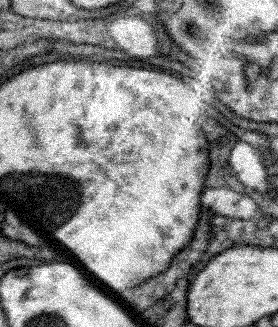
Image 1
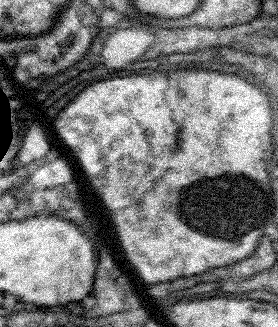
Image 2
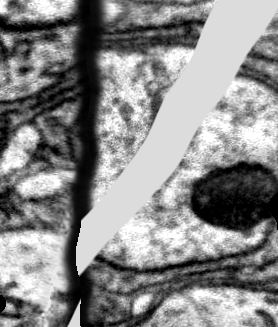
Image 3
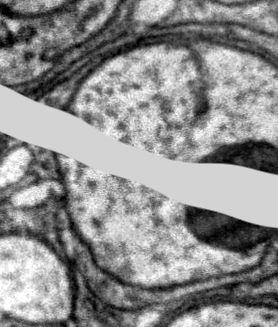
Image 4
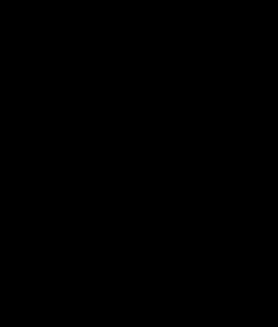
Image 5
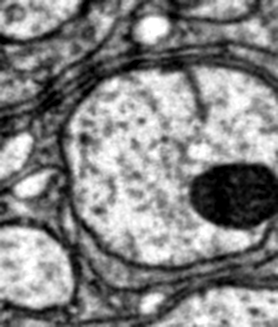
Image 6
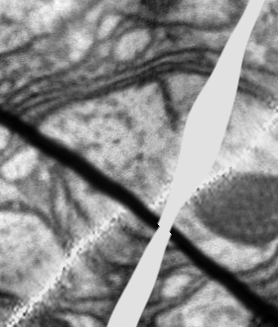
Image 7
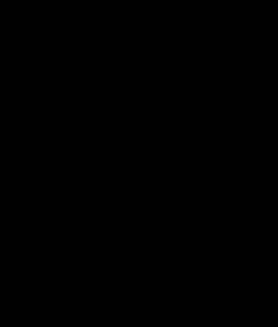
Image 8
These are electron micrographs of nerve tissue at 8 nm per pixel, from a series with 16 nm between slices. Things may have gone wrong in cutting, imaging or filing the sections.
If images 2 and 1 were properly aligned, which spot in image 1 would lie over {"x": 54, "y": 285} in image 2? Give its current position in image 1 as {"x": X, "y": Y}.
{"x": 223, "y": 310}

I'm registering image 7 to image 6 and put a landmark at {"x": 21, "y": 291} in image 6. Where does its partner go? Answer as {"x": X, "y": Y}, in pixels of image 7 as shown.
{"x": 7, "y": 278}

